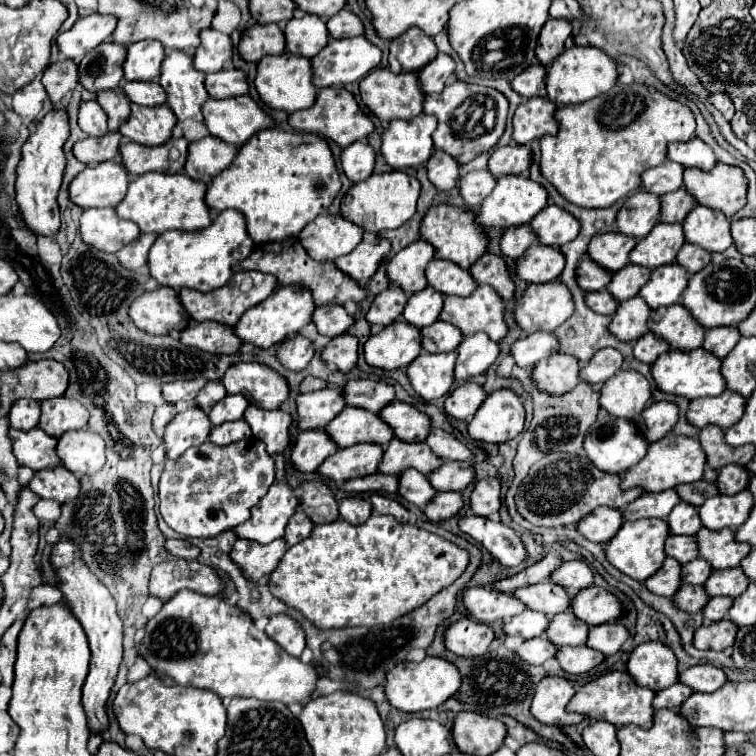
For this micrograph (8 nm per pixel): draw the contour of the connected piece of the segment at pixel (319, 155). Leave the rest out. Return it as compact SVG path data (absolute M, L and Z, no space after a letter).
M267 128L253 134L253 138L249 138L249 142L245 142L245 146L239 148L237 158L225 170L221 170L217 178L213 178L211 188L207 188L205 202L211 210L217 212L229 208L239 210L245 216L249 238L255 244L263 244L263 242L281 242L287 238L297 238L301 230L311 220L315 220L317 214L325 212L331 206L339 188L341 188L339 172L335 168L333 154L325 138L307 132L285 132L279 128Z

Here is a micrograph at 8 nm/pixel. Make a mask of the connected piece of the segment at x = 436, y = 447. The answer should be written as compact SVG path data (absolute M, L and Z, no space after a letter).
M431 430L427 436L427 446L433 450L433 454L437 454L443 460L471 460L473 454L467 450L467 446L463 446L455 436L451 436L445 430Z

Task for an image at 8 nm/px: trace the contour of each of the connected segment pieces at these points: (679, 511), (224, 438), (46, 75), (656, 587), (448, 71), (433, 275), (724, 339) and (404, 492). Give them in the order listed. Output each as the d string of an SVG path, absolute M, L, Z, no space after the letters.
M679 502L671 514L667 516L669 522L669 534L685 534L693 536L701 528L701 520L697 518L697 510L689 506L687 502Z
M243 420L225 422L221 426L215 426L215 428L211 428L211 434L209 434L209 440L217 446L227 446L227 444L239 442L243 438L251 438L249 424L243 422Z
M59 60L43 72L41 82L49 94L49 100L57 104L67 92L77 86L77 64L73 60Z
M665 558L661 570L647 578L645 588L657 596L671 598L681 586L681 564L673 562L673 558Z
M439 52L437 58L433 62L429 62L429 66L419 70L419 82L421 82L423 94L441 92L445 88L445 82L449 80L449 76L453 76L453 70L455 70L455 62L447 54Z
M429 262L425 268L425 278L427 284L443 296L469 296L477 288L473 286L473 278L469 278L469 272L453 266L453 262Z
M721 326L721 330L707 330L705 340L701 344L703 350L715 354L717 358L725 358L733 346L739 342L741 334L737 334L737 328L733 326Z
M403 470L399 474L399 488L397 492L411 504L415 506L425 506L429 498L433 498L433 486L429 486L429 480L417 472L417 470Z

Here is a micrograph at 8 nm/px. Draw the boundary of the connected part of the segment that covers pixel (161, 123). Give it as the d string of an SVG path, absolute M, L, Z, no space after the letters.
M167 104L155 108L131 106L131 118L121 126L121 134L141 146L161 146L173 136L177 116Z

